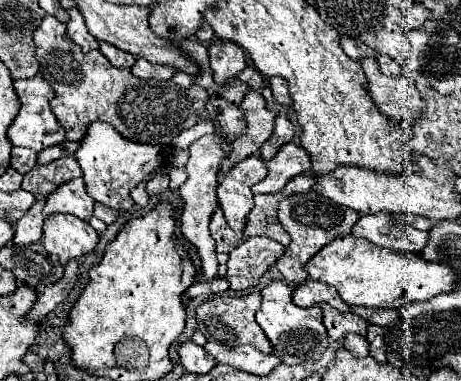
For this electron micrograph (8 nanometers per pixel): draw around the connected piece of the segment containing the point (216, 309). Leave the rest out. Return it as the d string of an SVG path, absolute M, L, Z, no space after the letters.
M259 291L243 295L243 297L215 297L215 299L207 299L205 303L201 303L197 307L199 331L207 337L207 341L217 341L217 343L231 345L231 347L249 343L249 345L257 347L259 351L263 351L263 353L271 353L273 347L271 347L267 335L263 333L263 329L255 321L255 313L259 309L259 303L261 303L261 293Z

